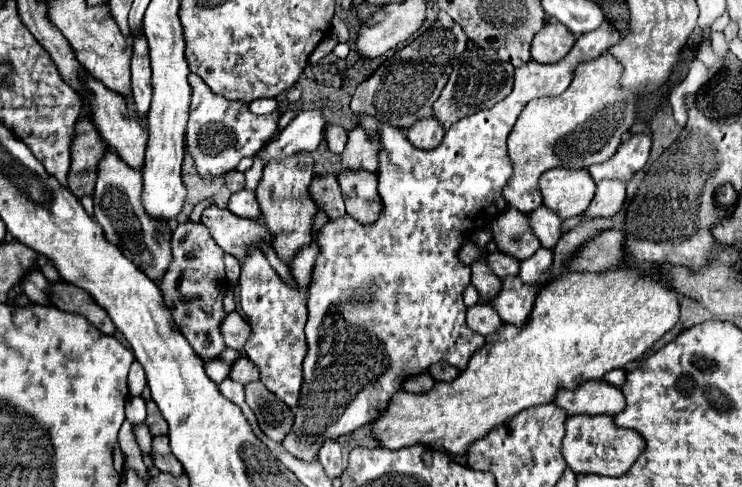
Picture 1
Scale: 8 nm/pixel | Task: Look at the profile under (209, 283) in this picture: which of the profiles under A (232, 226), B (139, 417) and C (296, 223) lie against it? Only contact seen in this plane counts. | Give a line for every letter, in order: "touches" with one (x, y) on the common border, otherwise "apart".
A: touches (212, 237)
B: apart
C: apart

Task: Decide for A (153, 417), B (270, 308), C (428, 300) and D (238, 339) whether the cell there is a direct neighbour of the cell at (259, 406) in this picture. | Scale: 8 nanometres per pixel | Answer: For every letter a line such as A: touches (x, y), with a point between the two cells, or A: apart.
A: apart
B: touches (276, 396)
C: touches (290, 427)
D: apart

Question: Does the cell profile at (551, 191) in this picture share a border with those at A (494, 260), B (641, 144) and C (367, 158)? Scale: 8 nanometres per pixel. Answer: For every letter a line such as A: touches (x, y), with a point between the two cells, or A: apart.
A: apart
B: touches (590, 175)
C: apart

